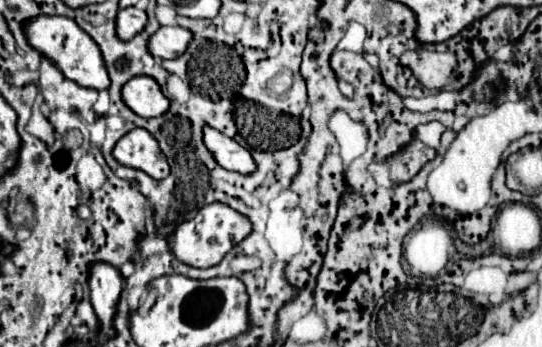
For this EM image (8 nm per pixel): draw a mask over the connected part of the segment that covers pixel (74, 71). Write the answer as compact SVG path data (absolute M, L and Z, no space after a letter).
M65 16L33 18L27 24L27 38L29 38L29 44L33 48L37 48L39 52L43 52L47 58L51 58L69 80L77 82L79 86L93 88L97 92L109 88L111 80L109 80L109 74L107 74L107 68L105 68L105 62L101 56L101 48L85 30L81 30L77 26L75 20L65 18Z

